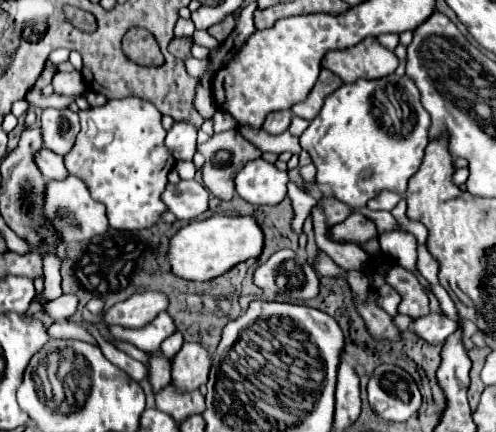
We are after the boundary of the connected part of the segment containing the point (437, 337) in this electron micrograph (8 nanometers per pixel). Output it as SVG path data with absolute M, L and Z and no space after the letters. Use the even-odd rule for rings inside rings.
M428 313L412 321L412 331L430 345L444 343L446 337L450 337L456 331L456 327L456 321L438 313Z

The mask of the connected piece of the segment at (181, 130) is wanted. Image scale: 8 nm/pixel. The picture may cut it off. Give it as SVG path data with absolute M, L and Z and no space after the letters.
M174 123L174 127L168 131L164 145L172 153L176 161L190 161L196 153L196 127L190 127L190 123Z

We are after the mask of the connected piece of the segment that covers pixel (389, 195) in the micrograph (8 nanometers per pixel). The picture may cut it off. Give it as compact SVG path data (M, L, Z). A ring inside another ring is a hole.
M382 191L378 197L374 197L368 207L370 209L386 209L386 207L396 207L396 203L400 201L400 195L394 191Z

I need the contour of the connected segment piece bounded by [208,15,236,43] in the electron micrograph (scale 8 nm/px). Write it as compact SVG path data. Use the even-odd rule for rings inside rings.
M226 15L223 21L210 27L208 29L208 33L218 39L217 41L219 43L223 43L226 37L232 33L232 29L235 28L235 25L236 21L234 17L232 17L232 15ZM218 29L220 29L220 31L218 31Z

